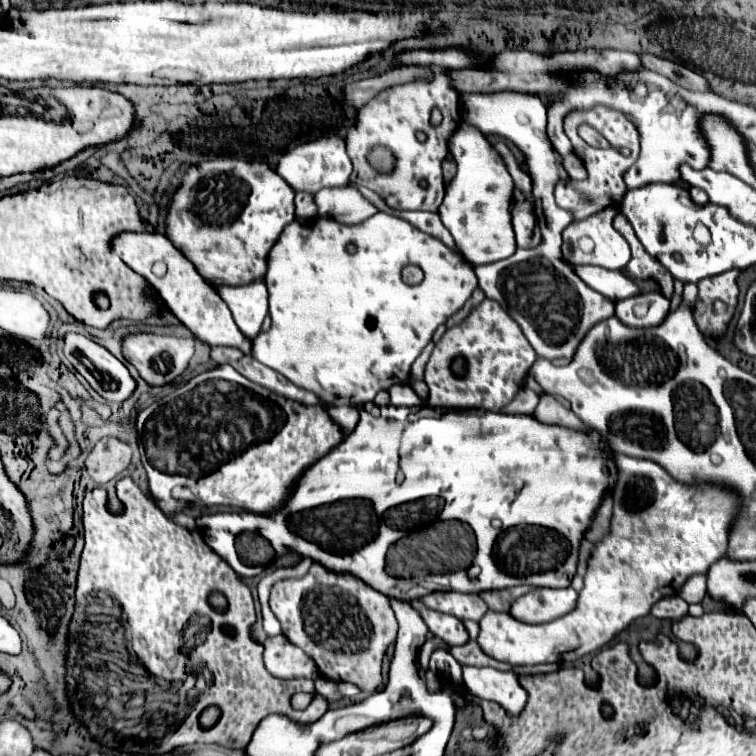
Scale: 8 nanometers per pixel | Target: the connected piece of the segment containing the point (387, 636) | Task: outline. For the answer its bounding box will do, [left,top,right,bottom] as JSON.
[270,561,398,693]

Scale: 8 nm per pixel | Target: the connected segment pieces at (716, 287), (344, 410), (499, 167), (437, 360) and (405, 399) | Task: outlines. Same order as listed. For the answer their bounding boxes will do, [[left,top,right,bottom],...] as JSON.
[[692,269,740,337],[328,405,358,435],[438,123,516,265],[424,297,536,411],[390,383,422,407]]

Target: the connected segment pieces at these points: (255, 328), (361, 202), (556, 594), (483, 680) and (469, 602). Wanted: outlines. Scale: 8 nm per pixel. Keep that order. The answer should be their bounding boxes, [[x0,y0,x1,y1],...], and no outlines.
[[218,279,268,339],[314,185,378,225],[510,587,578,623],[462,667,528,715],[434,593,488,621]]

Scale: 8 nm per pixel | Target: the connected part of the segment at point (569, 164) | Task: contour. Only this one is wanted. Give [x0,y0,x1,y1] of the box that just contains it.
[564,155,588,181]

